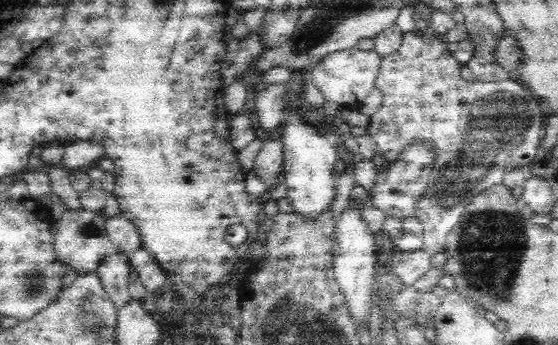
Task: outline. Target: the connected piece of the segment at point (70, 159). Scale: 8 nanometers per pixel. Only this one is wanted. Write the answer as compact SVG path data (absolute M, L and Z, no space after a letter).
M77 140L64 146L61 166L71 172L87 170L103 157L104 148L98 142Z

